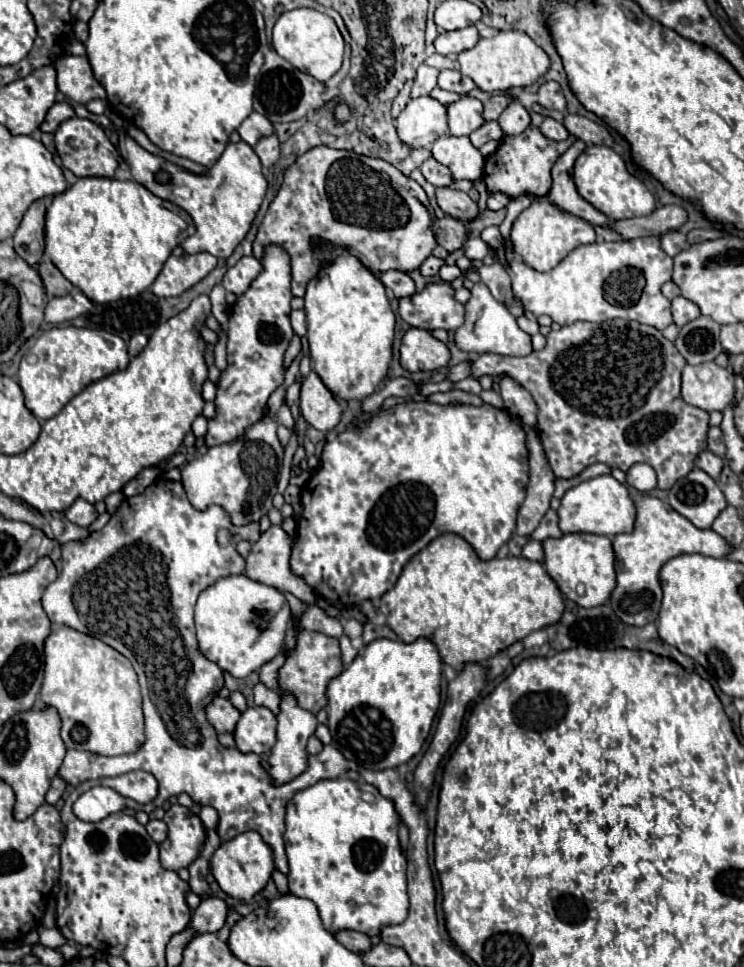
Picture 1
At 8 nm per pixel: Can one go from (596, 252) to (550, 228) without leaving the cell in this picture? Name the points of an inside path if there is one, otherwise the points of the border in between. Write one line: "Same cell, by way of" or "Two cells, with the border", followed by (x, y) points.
Two cells, with the border (516, 256), (523, 259), (533, 269), (547, 272), (554, 269), (579, 245), (595, 243)

